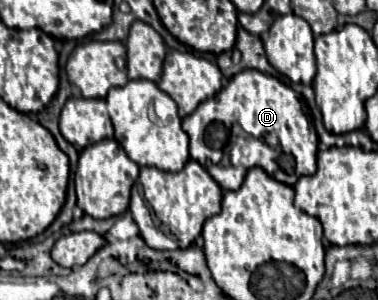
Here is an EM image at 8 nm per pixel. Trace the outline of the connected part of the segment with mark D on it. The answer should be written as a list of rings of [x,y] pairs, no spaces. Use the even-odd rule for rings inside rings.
[[[241,70],[235,78],[229,78],[227,84],[215,96],[203,100],[195,112],[183,118],[183,130],[189,134],[189,152],[191,158],[197,160],[225,190],[235,190],[241,186],[245,172],[253,166],[263,168],[271,178],[293,186],[299,176],[315,174],[315,156],[317,156],[317,132],[313,120],[307,116],[299,94],[289,86],[283,84],[279,78],[269,74],[259,74],[259,70]],[[281,156],[291,156],[295,166],[291,172],[283,170],[279,164]]]

